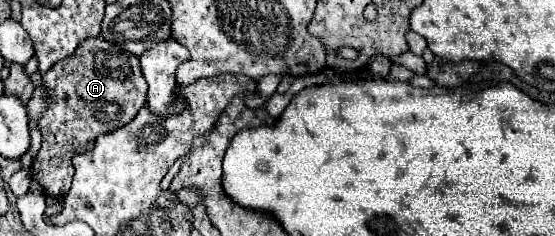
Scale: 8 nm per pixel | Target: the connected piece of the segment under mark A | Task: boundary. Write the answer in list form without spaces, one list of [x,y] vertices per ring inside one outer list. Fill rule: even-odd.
[[[102,37],[86,39],[78,49],[66,57],[66,61],[58,61],[44,73],[44,85],[50,89],[52,103],[44,117],[40,119],[40,131],[42,131],[42,147],[38,155],[34,157],[34,163],[30,167],[32,179],[36,179],[46,195],[64,197],[70,189],[72,181],[72,157],[76,153],[86,153],[94,147],[94,139],[104,133],[112,133],[124,125],[128,125],[138,111],[146,103],[146,79],[140,69],[140,59],[132,53],[126,53],[124,49],[118,49],[116,45],[108,43]]]

